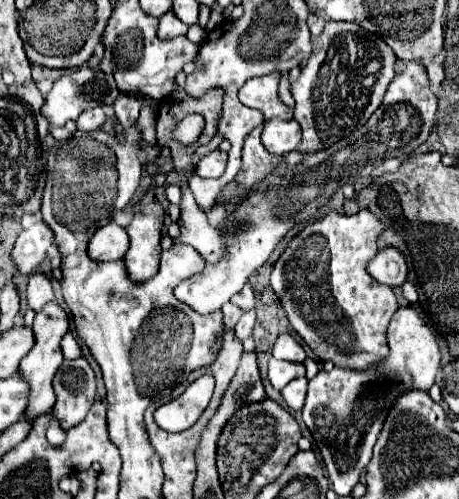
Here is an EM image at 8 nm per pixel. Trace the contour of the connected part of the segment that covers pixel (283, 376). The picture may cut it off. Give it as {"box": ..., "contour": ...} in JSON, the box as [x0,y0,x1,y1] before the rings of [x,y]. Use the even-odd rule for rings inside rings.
{"box":[268,359,304,389],"contour":[[[270,359],[268,363],[268,379],[274,389],[282,389],[286,383],[290,383],[296,377],[304,377],[304,365],[302,363],[292,363],[292,361],[278,361]]]}

